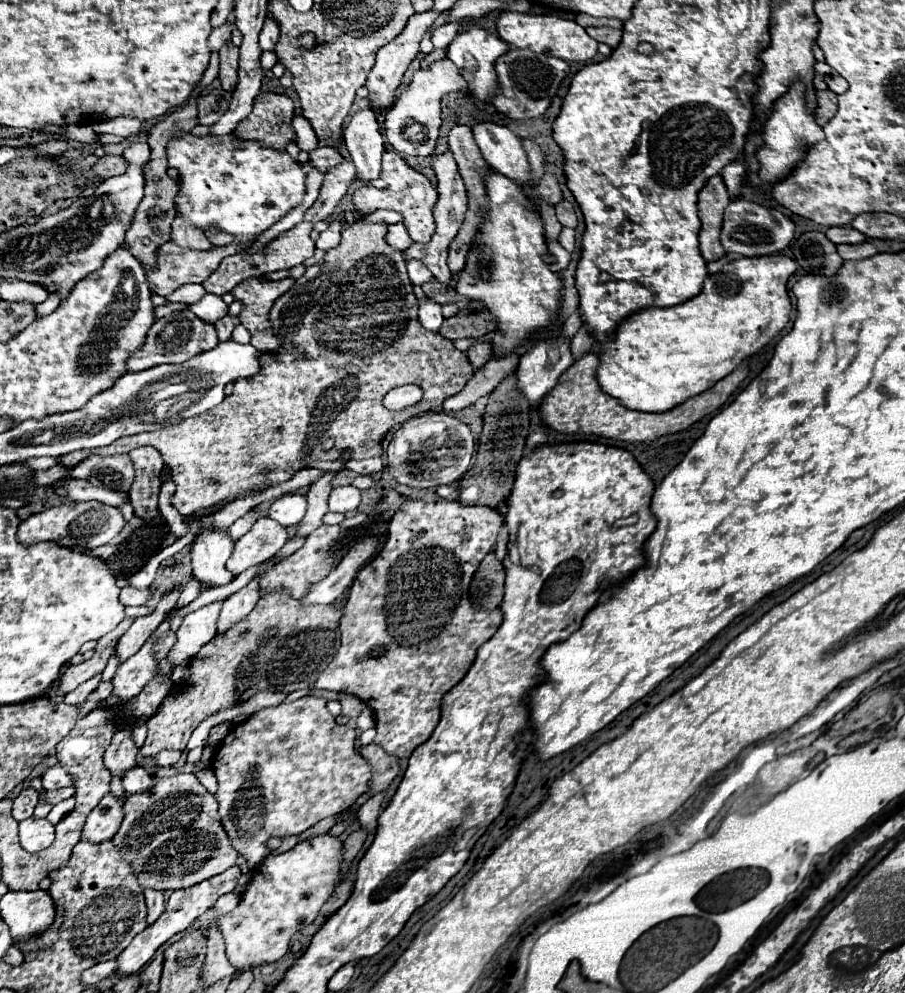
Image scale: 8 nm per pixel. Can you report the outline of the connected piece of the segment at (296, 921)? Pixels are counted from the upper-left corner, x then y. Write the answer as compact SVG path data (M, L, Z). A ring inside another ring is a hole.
M319 835L313 837L311 843L299 843L285 853L269 855L265 863L257 867L257 871L253 871L253 883L249 883L249 891L245 891L239 907L219 917L219 927L227 945L227 959L237 971L251 971L255 967L281 959L289 947L293 933L299 931L303 925L309 925L317 917L321 905L329 899L337 885L335 877L339 873L341 847L343 843L335 837Z

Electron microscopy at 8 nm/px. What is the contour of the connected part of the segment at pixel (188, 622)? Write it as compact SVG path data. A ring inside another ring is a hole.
M221 601L201 607L183 619L181 627L177 629L177 641L167 655L167 661L171 665L181 665L185 659L193 657L201 649L201 645L205 645L215 635L219 611Z

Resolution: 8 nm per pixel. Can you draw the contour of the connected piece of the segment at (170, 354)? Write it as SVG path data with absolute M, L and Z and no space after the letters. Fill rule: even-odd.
M189 309L177 311L153 323L153 327L149 329L149 339L145 341L145 347L141 347L141 351L137 351L133 359L129 359L129 371L143 371L155 365L163 365L163 363L185 363L193 355L215 349L217 345L219 345L219 337L217 337L215 325L205 323Z

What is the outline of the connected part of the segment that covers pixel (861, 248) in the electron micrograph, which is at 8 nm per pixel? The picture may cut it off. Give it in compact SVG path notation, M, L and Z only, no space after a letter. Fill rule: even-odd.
M869 241L859 243L859 245L837 245L837 253L843 259L867 259L877 253L877 247Z

